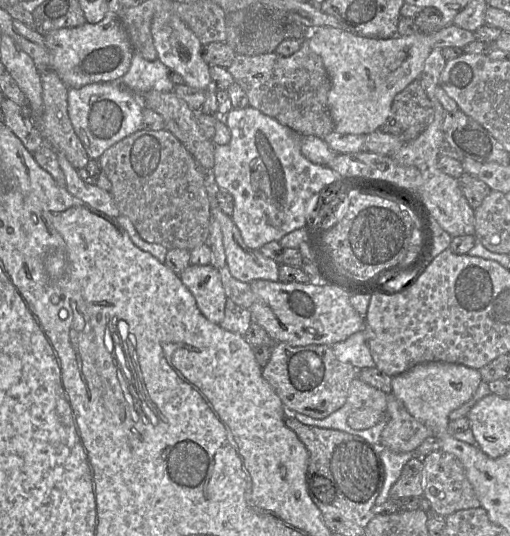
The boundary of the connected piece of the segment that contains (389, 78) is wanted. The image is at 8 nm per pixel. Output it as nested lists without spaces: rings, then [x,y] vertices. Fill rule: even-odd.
[[[326,26],[312,31],[308,42],[310,49],[321,57],[330,79],[327,103],[334,131],[356,135],[367,135],[384,124],[390,114],[394,97],[413,80],[420,78],[425,60],[432,51],[430,35],[422,32],[410,36],[396,35],[388,39],[376,39]]]

